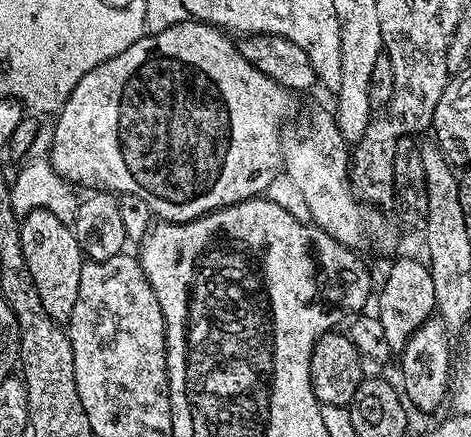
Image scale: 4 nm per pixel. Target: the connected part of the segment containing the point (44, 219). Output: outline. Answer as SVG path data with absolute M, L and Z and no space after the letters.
M36 209L21 217L21 238L23 239L23 259L31 270L31 279L39 291L39 300L51 315L51 319L67 323L79 296L79 275L83 264L83 254L75 239L70 222L51 215L51 211Z

